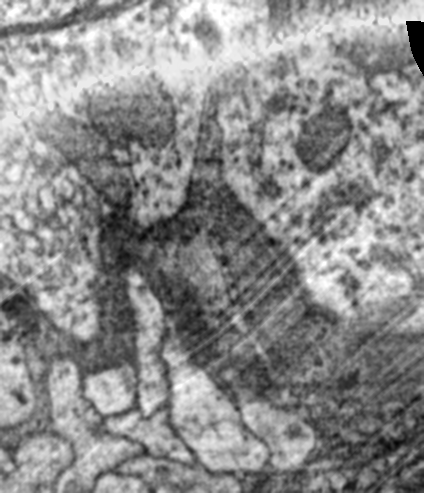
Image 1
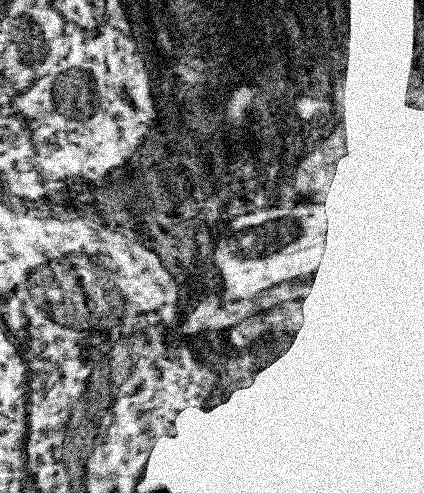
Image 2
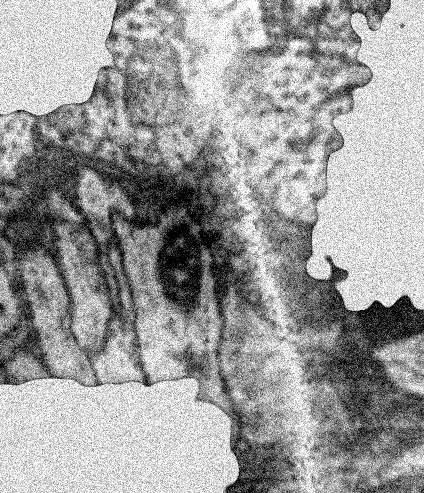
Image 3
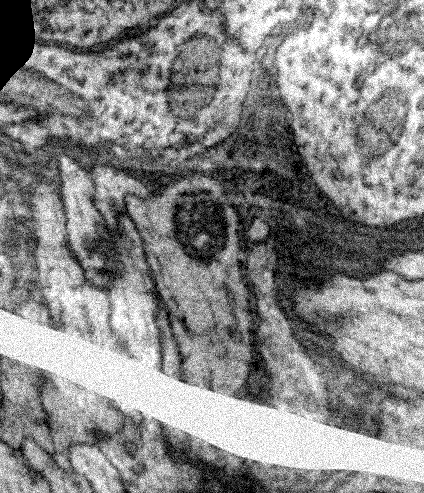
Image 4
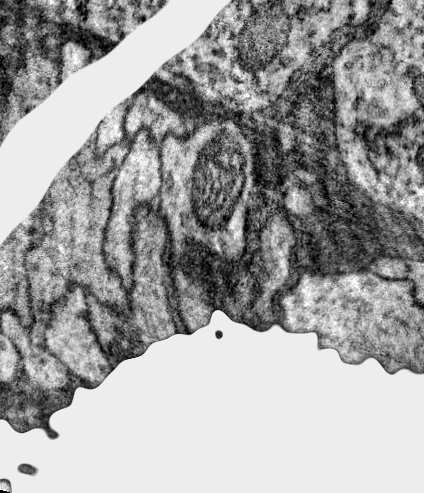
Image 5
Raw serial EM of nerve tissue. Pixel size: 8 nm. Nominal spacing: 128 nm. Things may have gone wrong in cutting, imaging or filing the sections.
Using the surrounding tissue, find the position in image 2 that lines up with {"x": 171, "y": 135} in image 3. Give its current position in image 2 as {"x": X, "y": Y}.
{"x": 111, "y": 276}

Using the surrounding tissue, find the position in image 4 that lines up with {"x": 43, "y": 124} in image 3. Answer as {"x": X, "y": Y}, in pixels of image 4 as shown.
{"x": 79, "y": 136}

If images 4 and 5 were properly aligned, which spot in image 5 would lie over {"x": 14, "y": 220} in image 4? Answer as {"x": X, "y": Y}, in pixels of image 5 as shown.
{"x": 0, "y": 120}

